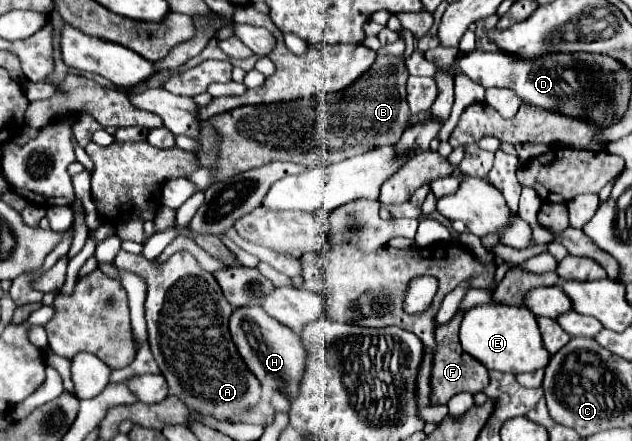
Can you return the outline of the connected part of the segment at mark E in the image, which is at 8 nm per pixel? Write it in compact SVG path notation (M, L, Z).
M494 301L474 305L470 311L466 311L460 325L460 345L468 355L478 359L488 369L514 375L542 369L544 365L548 365L550 359L548 351L542 345L534 313L526 307L502 305Z

